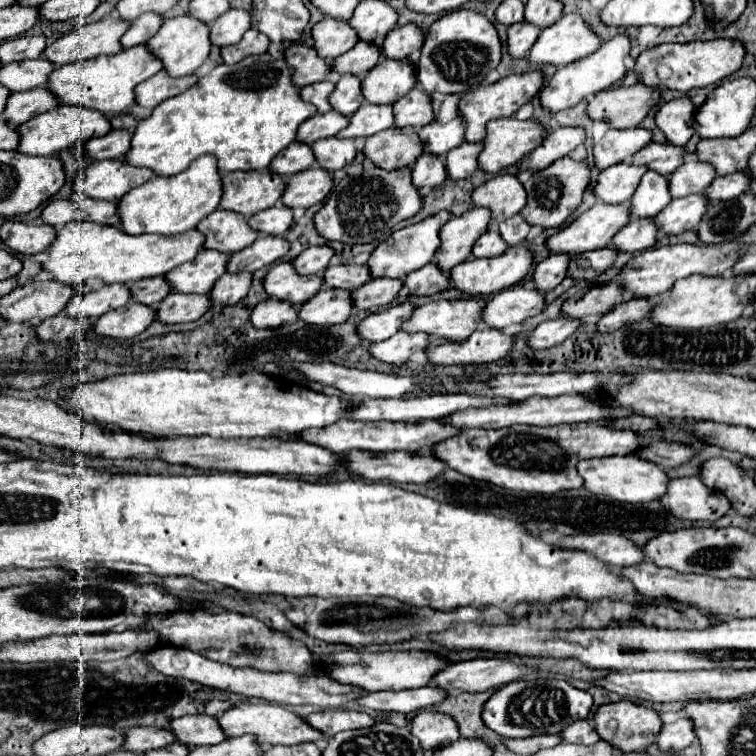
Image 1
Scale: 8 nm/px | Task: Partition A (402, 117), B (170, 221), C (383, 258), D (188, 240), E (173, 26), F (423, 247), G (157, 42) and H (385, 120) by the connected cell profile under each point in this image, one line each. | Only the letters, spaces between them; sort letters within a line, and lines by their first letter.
A
B
C F
D
E G
H

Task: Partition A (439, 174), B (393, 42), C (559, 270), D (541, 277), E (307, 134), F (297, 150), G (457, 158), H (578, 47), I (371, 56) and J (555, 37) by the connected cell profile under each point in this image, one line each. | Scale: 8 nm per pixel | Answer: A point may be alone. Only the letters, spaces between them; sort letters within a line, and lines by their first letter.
A
B
C D
E
F
G
H J
I

